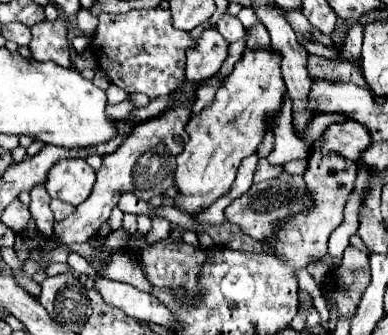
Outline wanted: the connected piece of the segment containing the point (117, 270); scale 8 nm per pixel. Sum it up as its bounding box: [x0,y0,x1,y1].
[97,252,151,292]

